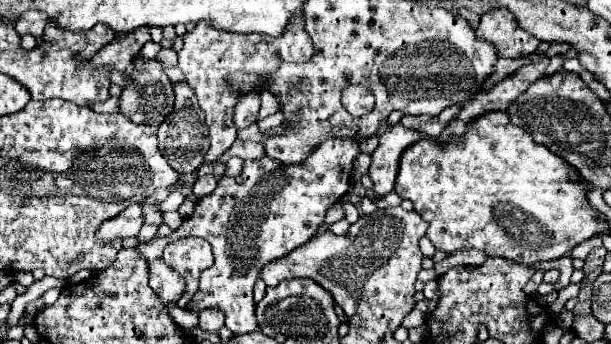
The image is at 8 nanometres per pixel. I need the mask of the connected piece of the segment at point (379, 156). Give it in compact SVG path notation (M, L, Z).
M396 124L380 136L380 144L372 152L372 164L368 170L368 176L374 182L376 198L384 198L388 192L394 190L400 154L406 146L414 144L420 138L422 136L416 130L408 130L402 124Z

